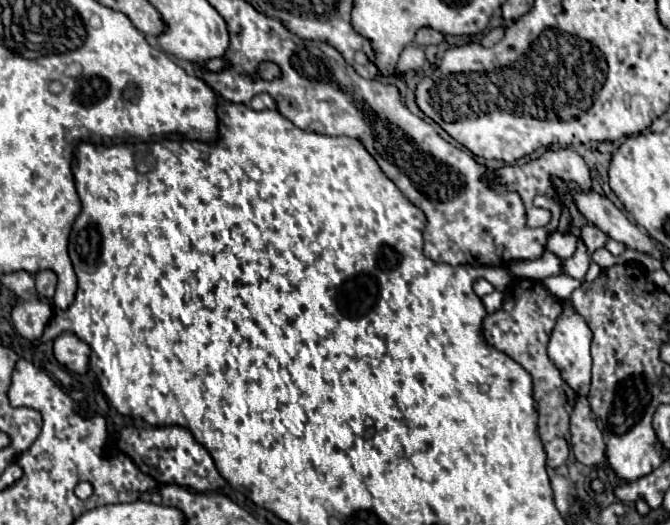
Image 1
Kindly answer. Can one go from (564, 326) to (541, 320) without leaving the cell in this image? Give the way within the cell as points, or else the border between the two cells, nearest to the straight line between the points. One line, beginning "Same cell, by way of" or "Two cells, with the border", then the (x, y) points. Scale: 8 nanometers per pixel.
Two cells, with the border (562, 301), (563, 310), (560, 312), (559, 317), (557, 317), (555, 327), (551, 331), (547, 351), (551, 361), (559, 368), (563, 379), (566, 381)

